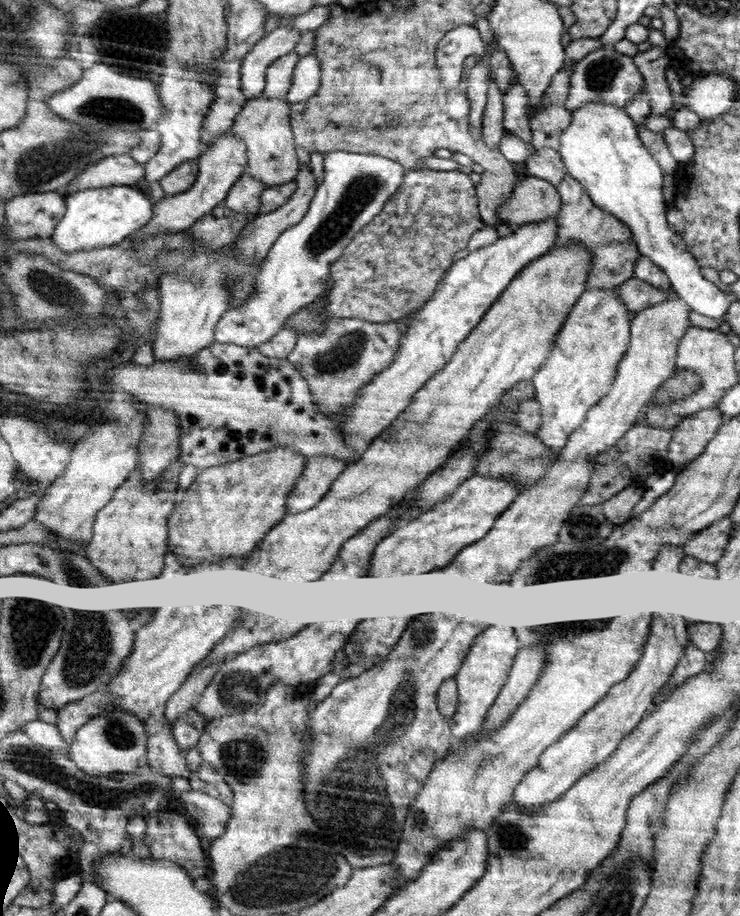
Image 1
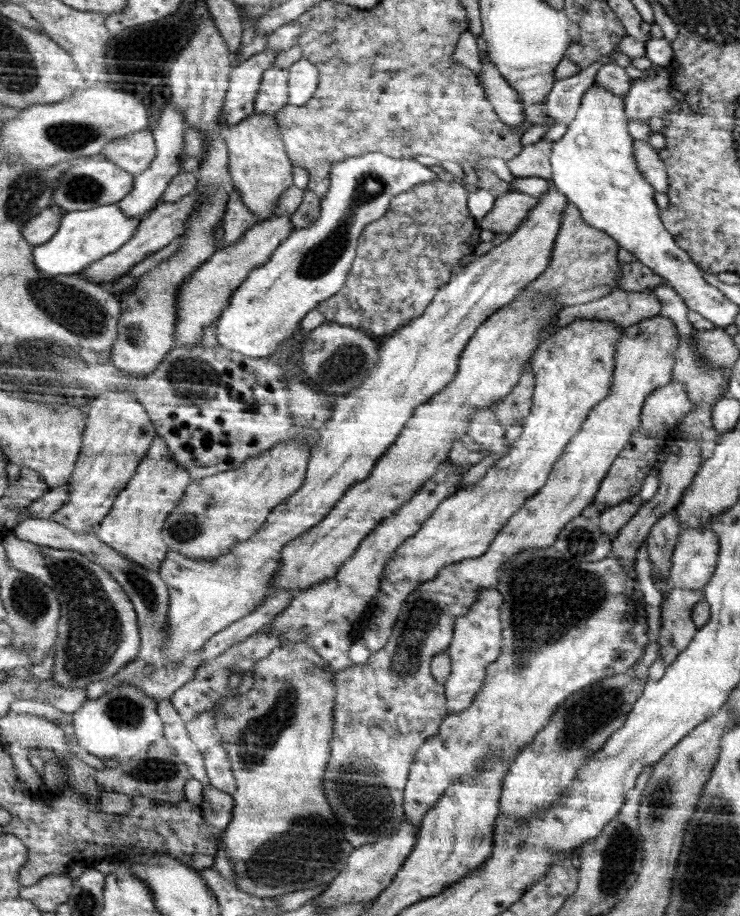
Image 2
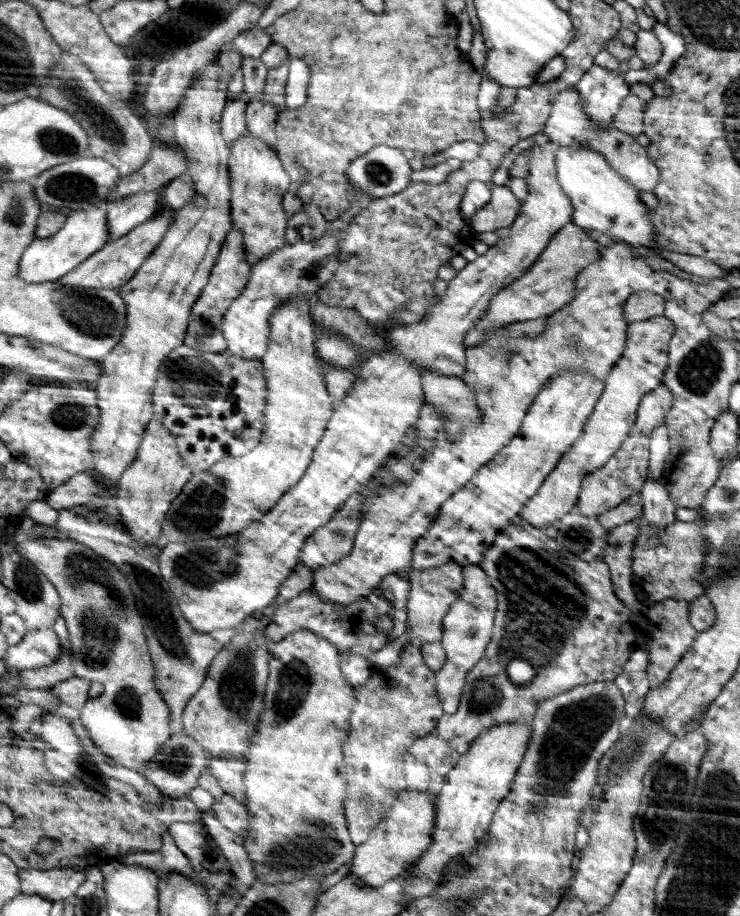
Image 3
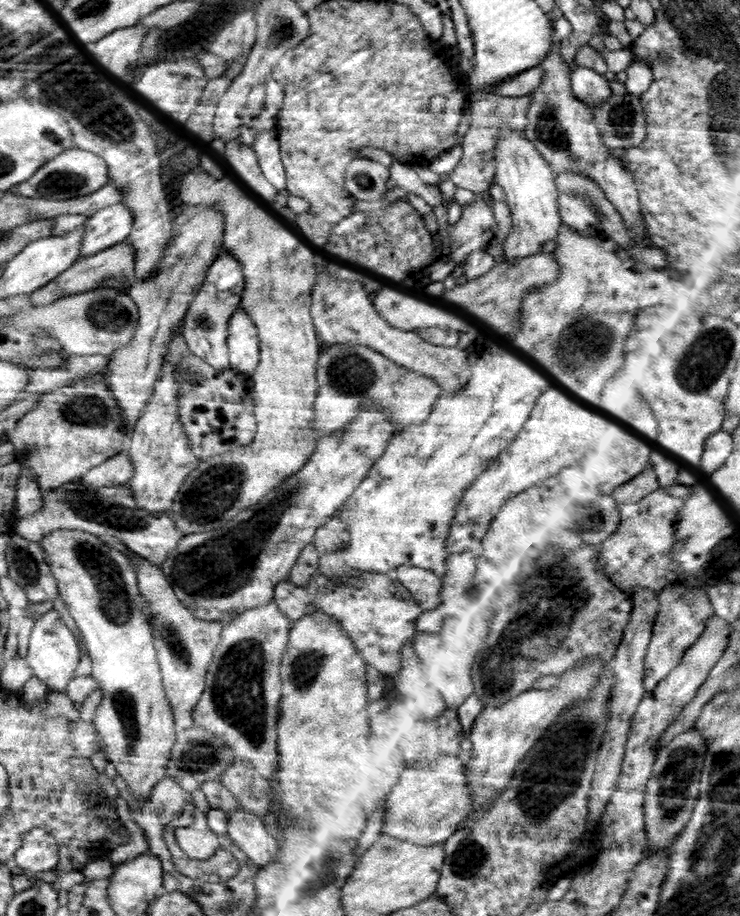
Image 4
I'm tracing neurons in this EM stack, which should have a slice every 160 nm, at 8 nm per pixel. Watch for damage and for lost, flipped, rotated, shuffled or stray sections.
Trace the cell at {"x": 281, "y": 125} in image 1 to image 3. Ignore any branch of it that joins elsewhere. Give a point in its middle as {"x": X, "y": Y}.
{"x": 259, "y": 184}

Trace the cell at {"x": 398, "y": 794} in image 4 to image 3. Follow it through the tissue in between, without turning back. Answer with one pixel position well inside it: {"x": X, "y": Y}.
{"x": 392, "y": 849}

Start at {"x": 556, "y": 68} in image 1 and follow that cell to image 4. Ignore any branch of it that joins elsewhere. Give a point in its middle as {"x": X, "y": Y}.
{"x": 512, "y": 34}

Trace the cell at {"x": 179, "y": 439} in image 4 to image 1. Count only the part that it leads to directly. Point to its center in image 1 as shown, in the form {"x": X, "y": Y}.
{"x": 130, "y": 535}

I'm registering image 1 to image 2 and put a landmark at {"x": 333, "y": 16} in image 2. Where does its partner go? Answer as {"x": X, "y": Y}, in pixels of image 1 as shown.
{"x": 333, "y": 12}

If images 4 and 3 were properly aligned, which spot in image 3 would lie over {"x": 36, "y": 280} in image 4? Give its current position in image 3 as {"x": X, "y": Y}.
{"x": 34, "y": 281}

